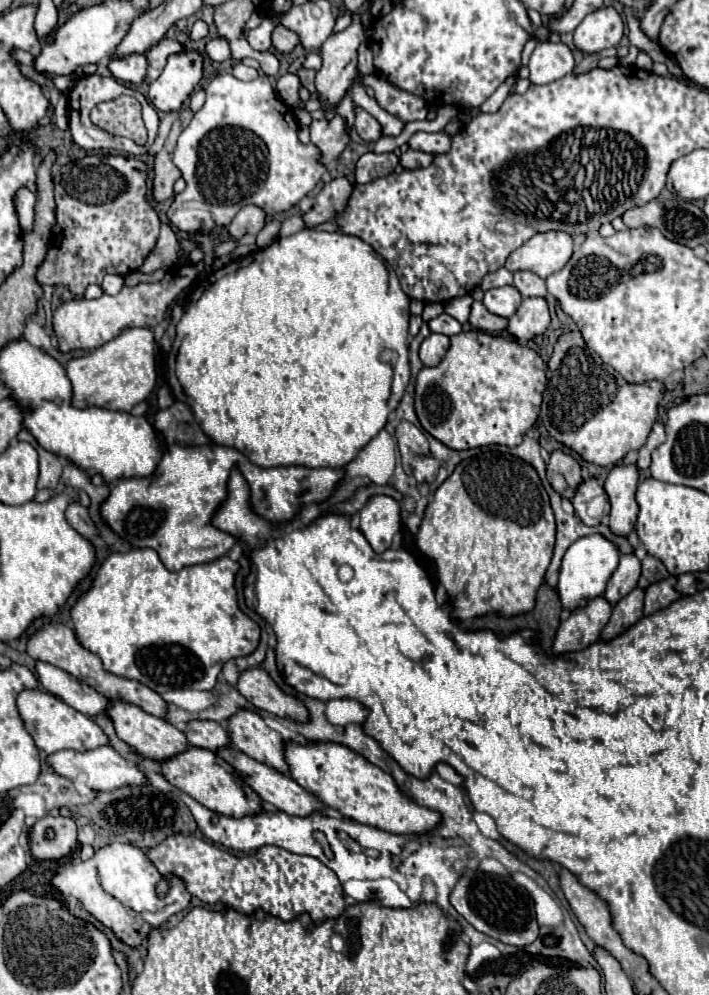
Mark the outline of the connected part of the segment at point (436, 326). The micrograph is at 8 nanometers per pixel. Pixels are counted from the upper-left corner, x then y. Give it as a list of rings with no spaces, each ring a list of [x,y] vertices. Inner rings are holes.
[[[443,312],[437,318],[429,320],[429,330],[431,332],[439,332],[439,334],[447,334],[447,336],[453,336],[453,334],[459,334],[463,328],[461,328],[461,324],[453,316],[449,316],[449,314]]]

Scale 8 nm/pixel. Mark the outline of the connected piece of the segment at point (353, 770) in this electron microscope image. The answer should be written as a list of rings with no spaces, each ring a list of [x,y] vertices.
[[[321,740],[311,744],[285,742],[283,756],[289,766],[289,776],[307,792],[317,796],[319,802],[337,810],[345,818],[359,824],[377,826],[393,834],[421,834],[421,830],[431,830],[437,826],[437,814],[433,814],[433,810],[425,810],[405,798],[387,772],[343,744]]]

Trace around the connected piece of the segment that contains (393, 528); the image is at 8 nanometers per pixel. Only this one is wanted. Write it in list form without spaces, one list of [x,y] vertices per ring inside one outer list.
[[[385,494],[371,496],[359,516],[361,532],[365,534],[371,548],[377,552],[385,552],[393,544],[395,532],[399,532],[401,528],[399,502]]]

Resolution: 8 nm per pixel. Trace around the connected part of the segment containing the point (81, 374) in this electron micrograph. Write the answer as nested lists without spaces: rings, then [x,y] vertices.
[[[125,330],[111,342],[99,346],[87,356],[71,358],[67,362],[67,378],[73,384],[71,404],[75,408],[99,406],[107,410],[129,412],[135,404],[143,402],[155,386],[155,338],[151,330]]]

